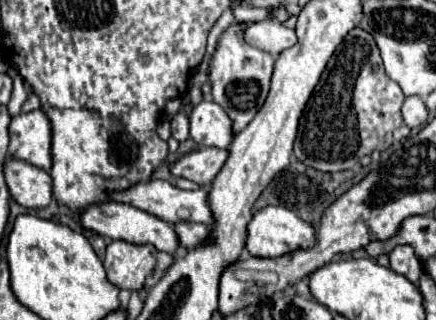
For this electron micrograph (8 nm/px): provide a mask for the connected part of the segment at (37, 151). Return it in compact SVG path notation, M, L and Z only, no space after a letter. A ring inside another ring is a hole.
M36 109L30 113L14 115L10 121L10 145L8 155L50 171L50 121Z

